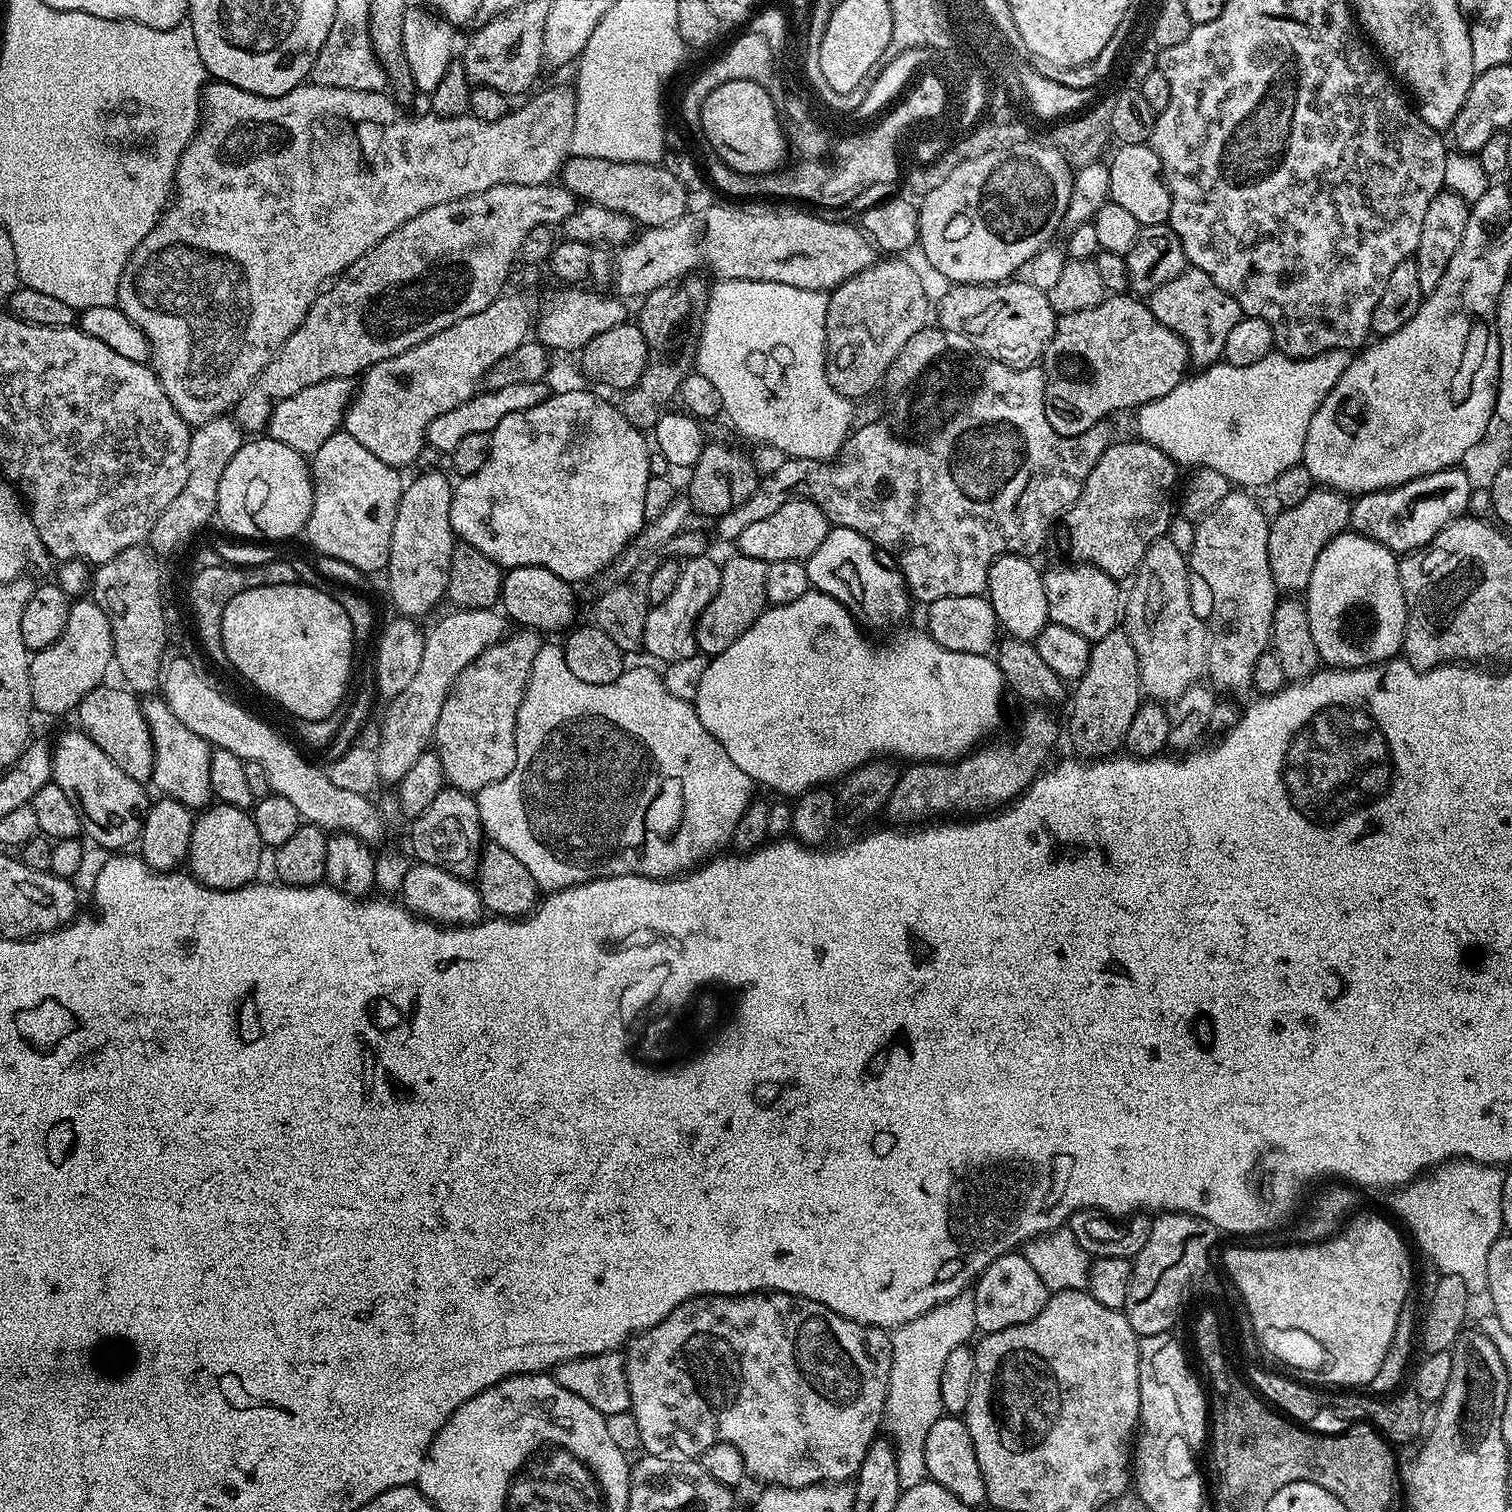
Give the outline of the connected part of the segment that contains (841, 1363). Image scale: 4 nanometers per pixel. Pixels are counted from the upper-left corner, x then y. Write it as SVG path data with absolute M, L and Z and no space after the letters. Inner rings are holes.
M784 1292L784 1298L786 1300L790 1300L790 1302L802 1302L802 1310L798 1310L800 1312L800 1316L798 1318L790 1318L788 1316L788 1312L784 1312L784 1322L786 1324L792 1324L792 1338L788 1338L788 1340L792 1340L792 1350L790 1350L790 1346L786 1346L786 1340L784 1340L784 1330L780 1332L780 1320L776 1320L776 1314L774 1314L774 1310L778 1308L778 1306L774 1306L774 1304L758 1304L756 1302L756 1294L751 1296L697 1296L691 1300L686 1301L685 1304L679 1304L674 1311L672 1311L669 1316L664 1317L662 1322L658 1322L654 1325L653 1328L648 1328L644 1332L639 1333L631 1339L629 1339L626 1345L626 1355L624 1356L624 1369L626 1370L626 1382L630 1386L630 1402L632 1403L631 1412L634 1414L635 1420L638 1422L638 1430L642 1433L642 1442L644 1443L643 1451L650 1456L666 1456L669 1454L675 1454L680 1458L698 1458L703 1454L706 1450L710 1450L710 1446L714 1446L715 1444L729 1444L730 1446L738 1446L738 1450L742 1454L742 1458L744 1459L744 1471L747 1473L749 1477L752 1476L756 1480L761 1480L761 1485L764 1486L775 1486L778 1488L805 1488L806 1486L810 1486L811 1484L839 1484L841 1482L848 1482L855 1477L856 1472L862 1466L862 1458L866 1458L866 1454L868 1453L868 1448L872 1445L872 1441L877 1439L878 1433L876 1432L879 1428L882 1428L882 1417L884 1415L884 1403L886 1402L886 1394L888 1393L888 1379L890 1378L890 1370L892 1369L892 1342L889 1336L889 1333L885 1331L883 1328L869 1328L865 1327L865 1325L858 1324L858 1340L865 1340L868 1346L858 1346L858 1358L854 1358L850 1352L848 1352L848 1348L842 1344L842 1340L836 1336L836 1332L838 1330L844 1330L844 1328L840 1328L840 1326L836 1326L836 1322L842 1322L842 1316L839 1316L834 1310L830 1310L826 1307L822 1302L814 1302L813 1300L810 1302L804 1302L804 1296L796 1296L794 1298L788 1298L788 1292ZM736 1318L742 1318L742 1320L746 1320L746 1322L742 1322L742 1328L736 1328L738 1324L736 1324ZM856 1360L866 1360L866 1376L864 1376L864 1372L860 1370L860 1366L858 1364L862 1364L862 1362L856 1362ZM854 1380L866 1380L866 1386L864 1386L864 1392L822 1392L822 1390L844 1390L844 1388L850 1388L850 1384L856 1384Z

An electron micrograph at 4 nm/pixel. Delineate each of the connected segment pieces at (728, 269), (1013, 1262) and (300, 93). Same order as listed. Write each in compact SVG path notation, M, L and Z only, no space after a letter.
M744 202L743 211L729 212L724 209L705 215L697 215L692 210L681 216L675 224L647 229L643 233L645 236L637 235L615 253L615 291L624 298L643 298L655 288L667 284L675 285L681 278L702 270L698 268L709 268L710 271L717 272L720 280L765 280L827 293L876 263L878 256L872 241L855 223L835 224L832 220L807 216L804 212L779 212L778 209L767 208L764 204L767 203Z
M1013 1250L986 1266L986 1270L975 1281L971 1295L974 1298L976 1327L981 1333L987 1334L1030 1322L1030 1318L1034 1318L1042 1306L1046 1306L1050 1291L1023 1254Z
M219 82L209 83L205 87L202 93L202 123L176 167L174 195L154 230L150 230L150 234L146 234L146 238L142 238L142 242L130 254L116 291L116 304L122 314L126 314L126 318L130 318L130 322L134 322L134 326L146 334L152 346L150 367L160 380L162 390L166 390L166 398L170 398L174 410L178 410L178 414L190 426L231 413L262 369L278 355L286 338L290 338L290 334L294 334L296 327L306 318L310 306L325 285L335 281L351 264L358 262L362 254L382 242L382 238L394 234L394 230L410 222L410 218L418 218L418 214L448 200L476 196L499 184L534 186L549 183L552 175L563 169L564 161L570 155L576 121L576 93L569 89L568 92L564 88L540 92L529 104L521 108L513 107L498 122L482 122L470 115L458 118L431 114L407 116L399 106L391 95L384 92L342 90L311 82L302 83L281 96L259 96L233 84Z

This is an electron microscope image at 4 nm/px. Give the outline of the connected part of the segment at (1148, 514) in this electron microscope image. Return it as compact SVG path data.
M1139 438L1125 444L1109 444L1094 470L1090 470L1078 502L1066 513L1071 559L1093 564L1117 582L1123 581L1123 576L1131 577L1150 545L1167 533L1164 531L1172 520L1172 512L1174 516L1172 491L1178 488L1176 471L1176 461Z

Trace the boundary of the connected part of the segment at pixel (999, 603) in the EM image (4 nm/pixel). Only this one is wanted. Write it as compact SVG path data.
M1019 554L1000 556L990 566L987 599L992 601L992 609L999 627L1004 628L1009 637L1018 640L1035 641L1036 635L1049 624L1046 590L1041 569L1032 565L1029 557Z

